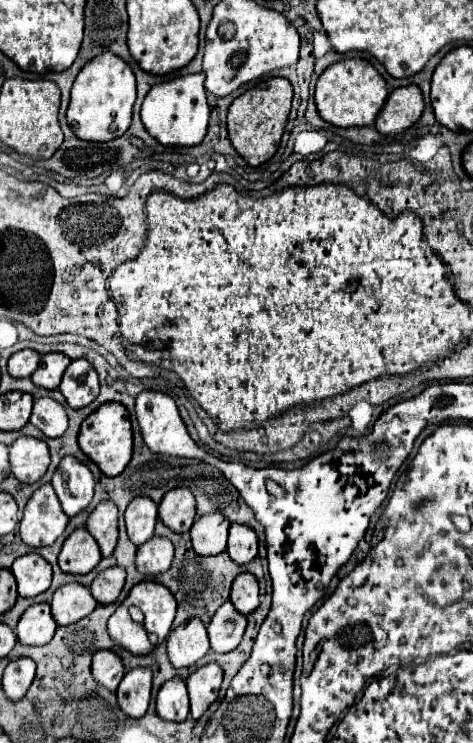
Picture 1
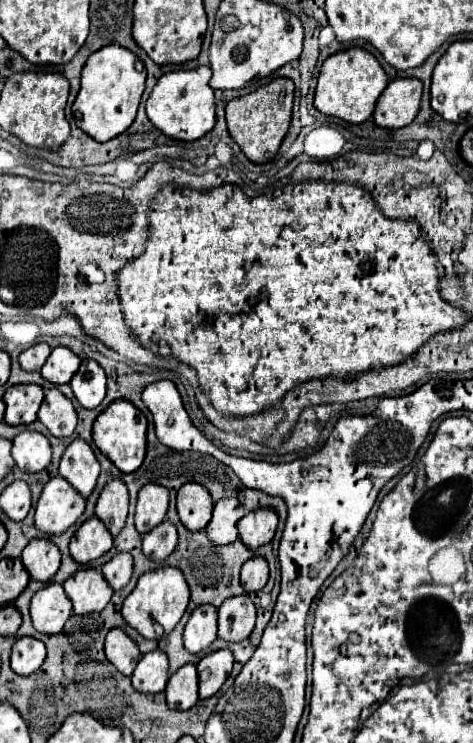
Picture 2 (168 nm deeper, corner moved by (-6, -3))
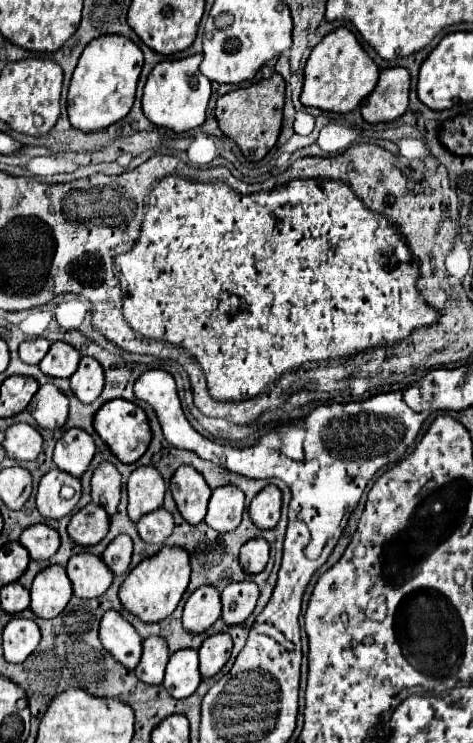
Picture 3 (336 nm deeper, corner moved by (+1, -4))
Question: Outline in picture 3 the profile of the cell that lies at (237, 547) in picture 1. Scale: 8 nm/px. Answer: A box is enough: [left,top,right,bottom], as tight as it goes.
[249,484,283,530]

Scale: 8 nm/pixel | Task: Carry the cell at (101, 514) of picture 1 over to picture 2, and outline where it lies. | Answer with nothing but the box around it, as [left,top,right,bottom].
[96,479,128,537]

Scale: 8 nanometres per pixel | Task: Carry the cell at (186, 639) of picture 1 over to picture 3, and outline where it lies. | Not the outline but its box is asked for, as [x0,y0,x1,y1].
[183,586,221,634]

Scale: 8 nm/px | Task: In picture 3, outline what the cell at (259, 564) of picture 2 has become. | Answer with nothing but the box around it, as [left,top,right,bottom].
[239,538,269,574]

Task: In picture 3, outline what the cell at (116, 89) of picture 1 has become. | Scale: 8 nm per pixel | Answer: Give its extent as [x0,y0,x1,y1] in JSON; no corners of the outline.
[67,34,143,130]

